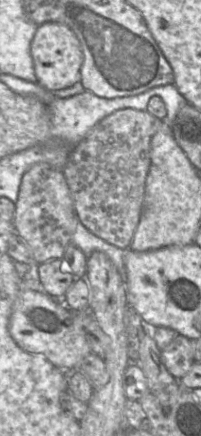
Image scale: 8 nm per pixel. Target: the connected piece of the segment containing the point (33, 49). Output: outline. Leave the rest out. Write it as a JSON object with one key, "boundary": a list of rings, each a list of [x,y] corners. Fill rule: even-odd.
{"boundary":[[[57,22],[38,25],[31,42],[30,53],[37,83],[46,90],[56,91],[68,88],[80,81],[84,57],[76,34],[68,26]]]}

